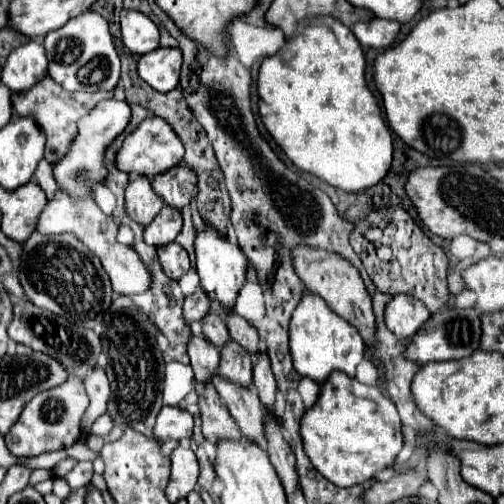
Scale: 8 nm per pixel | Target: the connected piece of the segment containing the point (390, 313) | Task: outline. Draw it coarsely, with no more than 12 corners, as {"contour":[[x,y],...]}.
{"contour":[[395,295],[385,309],[387,329],[409,341],[429,317],[411,295]]}

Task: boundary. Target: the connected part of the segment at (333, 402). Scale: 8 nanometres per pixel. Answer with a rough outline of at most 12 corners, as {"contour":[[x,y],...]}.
{"contour":[[331,373],[301,419],[313,467],[337,487],[403,449],[379,385]]}

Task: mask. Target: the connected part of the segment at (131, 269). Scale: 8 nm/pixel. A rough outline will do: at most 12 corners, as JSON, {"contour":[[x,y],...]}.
{"contour":[[57,189],[39,215],[43,235],[73,233],[99,257],[119,295],[141,293],[151,273],[119,223],[93,199]]}

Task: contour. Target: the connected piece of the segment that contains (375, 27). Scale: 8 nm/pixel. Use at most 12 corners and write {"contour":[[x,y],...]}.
{"contour":[[373,19],[353,27],[367,49],[387,49],[397,41],[399,23]]}

